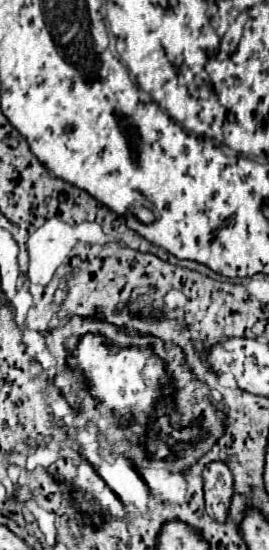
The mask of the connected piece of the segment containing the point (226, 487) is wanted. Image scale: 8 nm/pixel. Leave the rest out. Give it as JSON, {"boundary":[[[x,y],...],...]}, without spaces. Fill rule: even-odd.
{"boundary":[[[215,461],[205,467],[203,477],[205,477],[209,515],[215,521],[225,521],[229,511],[229,501],[233,495],[233,475],[223,461]]]}

